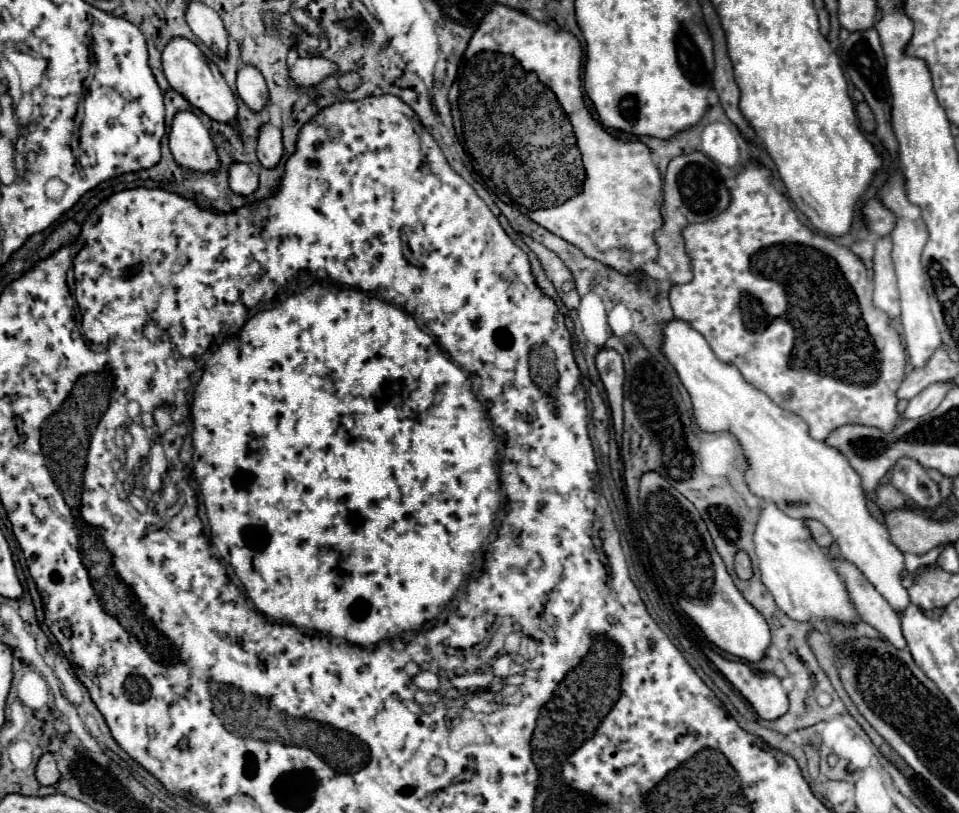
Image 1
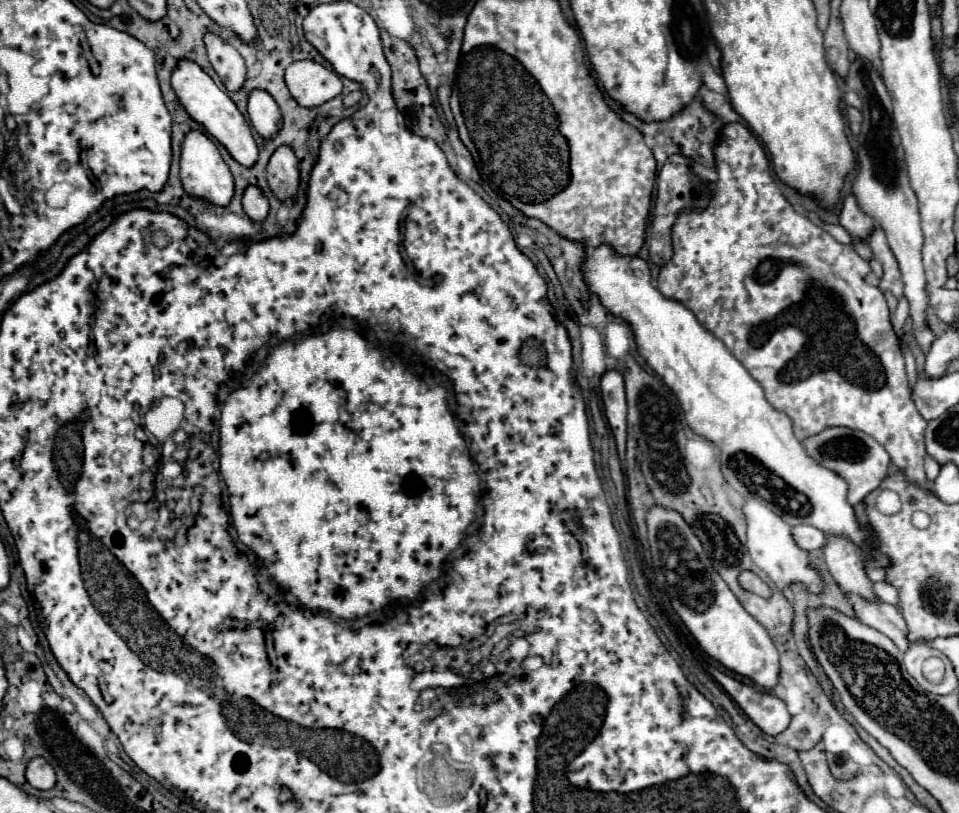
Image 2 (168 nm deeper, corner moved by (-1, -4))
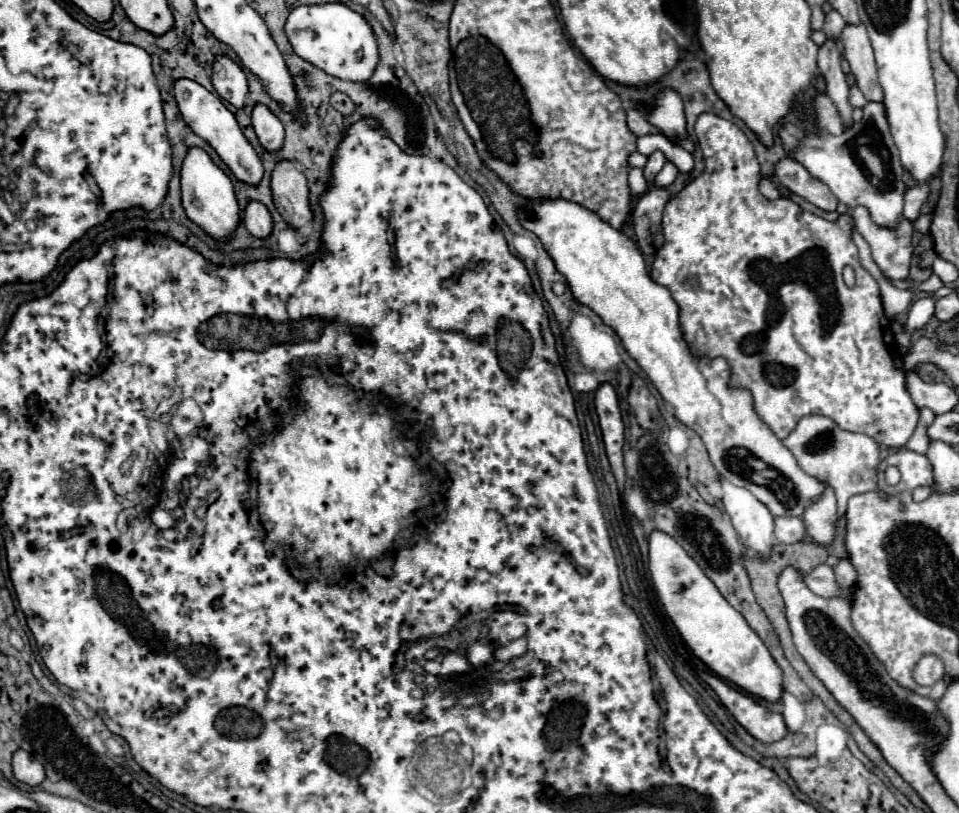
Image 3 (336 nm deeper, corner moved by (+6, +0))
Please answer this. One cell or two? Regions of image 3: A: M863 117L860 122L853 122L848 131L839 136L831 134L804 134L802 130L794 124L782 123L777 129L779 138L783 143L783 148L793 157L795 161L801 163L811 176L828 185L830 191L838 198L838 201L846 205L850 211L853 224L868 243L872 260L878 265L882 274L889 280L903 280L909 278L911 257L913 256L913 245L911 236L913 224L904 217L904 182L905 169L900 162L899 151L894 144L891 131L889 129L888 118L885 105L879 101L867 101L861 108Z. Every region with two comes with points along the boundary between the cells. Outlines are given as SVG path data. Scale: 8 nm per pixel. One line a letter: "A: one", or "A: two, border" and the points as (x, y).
A: two, border (851, 210), (855, 206), (861, 205), (876, 224), (885, 228), (895, 228), (905, 220)

